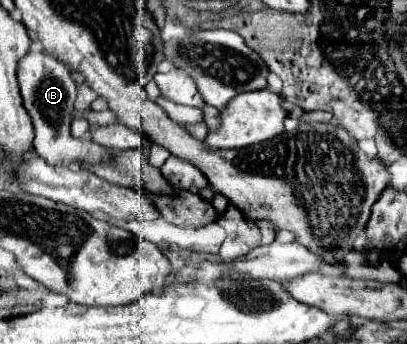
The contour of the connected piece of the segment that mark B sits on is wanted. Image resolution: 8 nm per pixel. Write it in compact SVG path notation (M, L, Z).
M27 53L19 61L17 79L19 79L21 97L23 97L23 107L27 109L27 113L33 119L33 127L35 127L33 145L35 145L35 151L39 153L39 157L43 157L49 165L67 165L67 167L71 167L71 165L91 167L91 165L99 165L99 163L111 159L113 149L93 143L91 139L75 139L71 135L77 85L73 83L67 67L63 67L59 61L55 61L49 55Z

